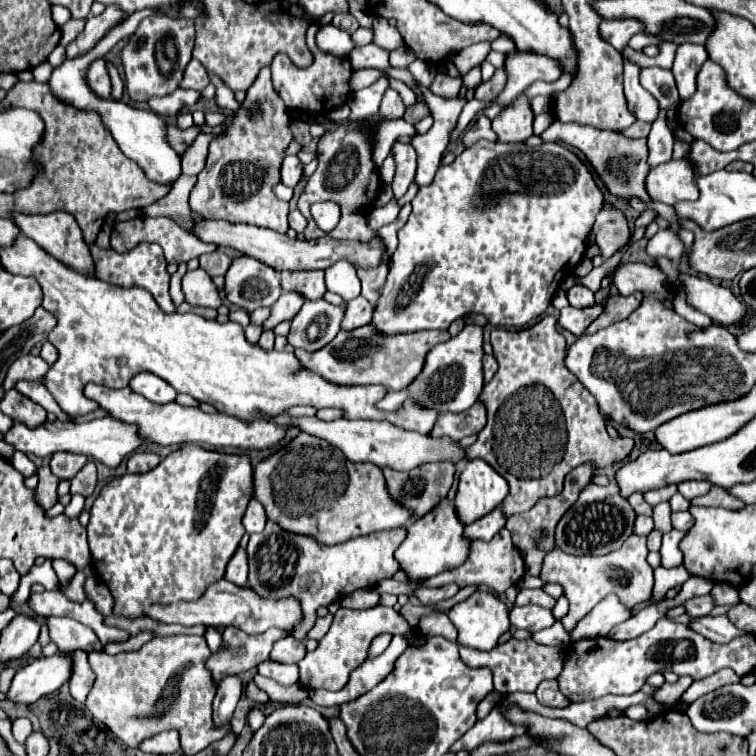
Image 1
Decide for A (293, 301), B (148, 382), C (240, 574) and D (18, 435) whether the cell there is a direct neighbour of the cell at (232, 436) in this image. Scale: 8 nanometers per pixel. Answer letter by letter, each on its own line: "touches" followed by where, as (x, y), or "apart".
A: apart
B: touches (148, 398)
C: apart
D: touches (130, 423)

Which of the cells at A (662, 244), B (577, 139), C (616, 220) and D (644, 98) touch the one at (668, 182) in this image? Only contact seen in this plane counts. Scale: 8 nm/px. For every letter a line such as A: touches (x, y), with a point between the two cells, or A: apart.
A: apart
B: touches (644, 185)
C: apart
D: apart

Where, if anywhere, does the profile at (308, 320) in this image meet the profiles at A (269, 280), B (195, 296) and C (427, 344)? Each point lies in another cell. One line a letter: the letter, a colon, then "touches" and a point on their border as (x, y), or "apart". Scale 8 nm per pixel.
A: apart
B: apart
C: touches (322, 347)

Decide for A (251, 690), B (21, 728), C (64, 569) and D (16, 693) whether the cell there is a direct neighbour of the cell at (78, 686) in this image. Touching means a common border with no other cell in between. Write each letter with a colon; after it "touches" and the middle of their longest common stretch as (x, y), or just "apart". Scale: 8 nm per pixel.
A: apart
B: apart
C: apart
D: touches (71, 669)

